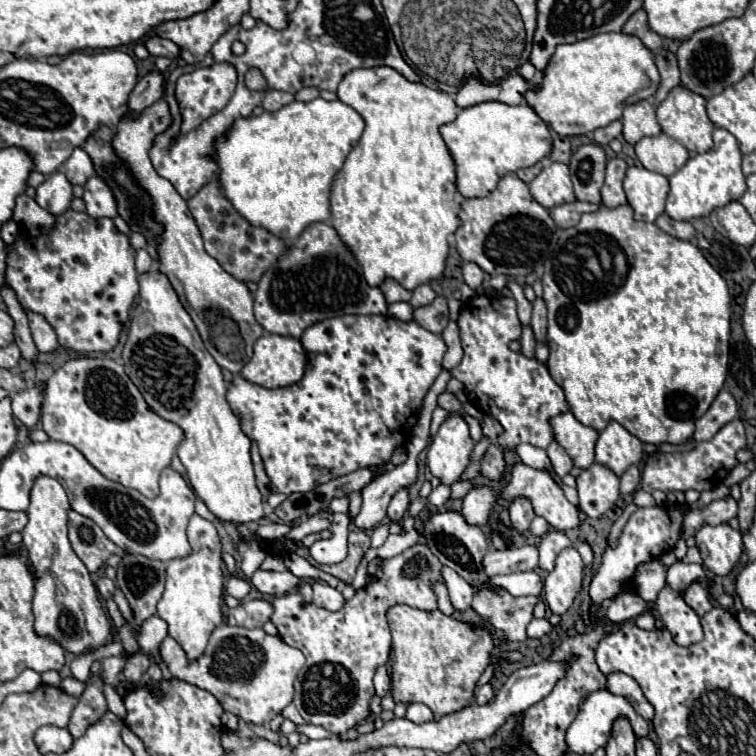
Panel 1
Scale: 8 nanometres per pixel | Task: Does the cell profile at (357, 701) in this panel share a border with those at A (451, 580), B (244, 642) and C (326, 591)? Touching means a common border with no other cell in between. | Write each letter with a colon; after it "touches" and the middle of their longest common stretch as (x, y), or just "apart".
A: touches (440, 573)
B: touches (297, 672)
C: touches (325, 608)

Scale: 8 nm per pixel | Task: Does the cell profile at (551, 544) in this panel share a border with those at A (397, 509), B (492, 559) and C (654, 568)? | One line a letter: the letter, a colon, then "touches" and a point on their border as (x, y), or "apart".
A: apart
B: touches (537, 556)
C: apart

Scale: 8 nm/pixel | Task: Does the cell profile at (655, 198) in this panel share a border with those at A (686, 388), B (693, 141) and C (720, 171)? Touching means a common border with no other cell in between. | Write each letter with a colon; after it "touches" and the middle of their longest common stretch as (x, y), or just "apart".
A: touches (636, 218)
B: apart
C: touches (667, 194)

